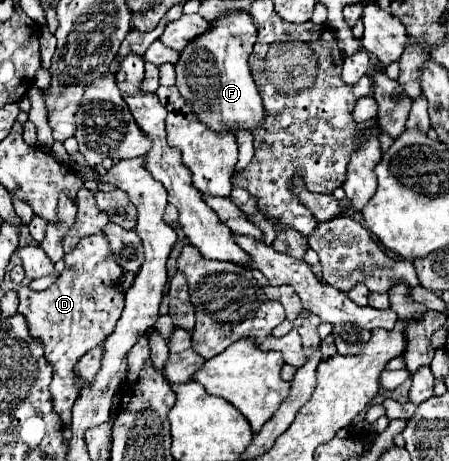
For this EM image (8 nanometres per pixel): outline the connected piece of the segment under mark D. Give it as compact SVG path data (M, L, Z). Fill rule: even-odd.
M105 232L85 236L77 248L65 254L65 270L57 282L43 290L33 292L27 286L19 288L19 308L17 312L25 316L29 334L39 340L45 348L45 358L53 366L53 406L65 426L71 424L71 408L77 400L77 394L85 382L73 378L73 366L89 350L99 346L113 330L123 310L123 294L117 290L117 280L121 266L115 262L109 240Z

